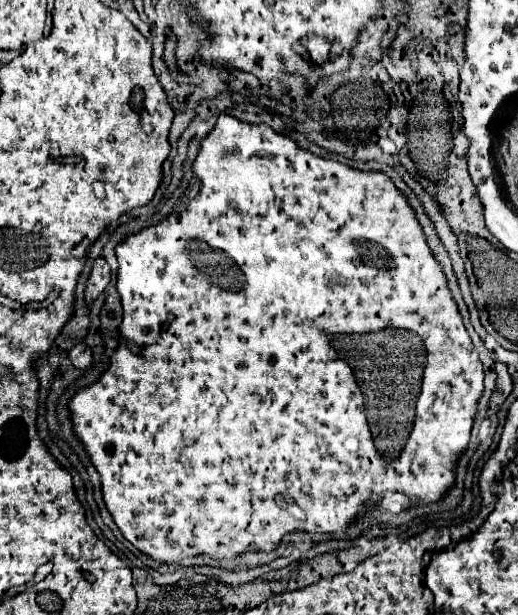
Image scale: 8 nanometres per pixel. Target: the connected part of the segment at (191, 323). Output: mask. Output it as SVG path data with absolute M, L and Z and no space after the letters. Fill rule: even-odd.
M220 112L216 126L202 140L200 152L198 152L196 160L192 162L192 170L200 180L200 192L184 208L184 218L172 212L162 222L148 226L136 234L128 234L124 238L124 242L120 242L116 246L116 258L118 258L116 290L120 294L122 310L124 310L122 324L118 326L118 332L120 332L118 350L114 350L114 354L110 356L110 366L102 372L102 376L94 384L80 388L68 400L68 410L70 410L72 422L74 422L74 434L84 444L86 456L92 460L92 464L96 466L96 470L100 474L106 508L112 514L112 518L114 518L116 526L120 528L120 532L124 534L124 538L128 542L132 542L142 554L154 558L160 564L174 564L174 562L180 562L188 556L198 556L198 554L208 554L216 560L232 560L244 552L272 552L278 548L282 538L290 532L298 532L298 530L302 530L302 532L344 532L346 526L356 522L358 512L366 504L366 496L374 502L382 502L384 492L404 494L408 506L422 506L422 504L440 502L440 498L444 498L444 494L454 486L458 460L466 452L466 446L470 440L470 430L474 424L474 416L478 412L478 398L484 392L484 368L482 368L482 362L478 358L478 350L474 348L474 344L472 344L472 340L470 340L470 336L462 324L462 316L458 312L458 304L452 298L444 270L442 270L440 262L434 258L434 254L428 246L428 240L424 236L424 230L416 220L414 208L408 204L406 194L400 192L394 186L392 178L388 178L384 172L374 172L374 170L362 172L362 170L350 168L346 164L340 164L336 160L318 158L318 156L310 154L308 150L304 150L302 146L298 146L298 142L292 140L290 136L274 132L268 124L248 124L248 122L242 122L234 116L230 116L228 112ZM384 328L394 328L394 330L402 328L408 332L394 334L394 340L360 340L360 334L372 334L372 332L380 332Z

